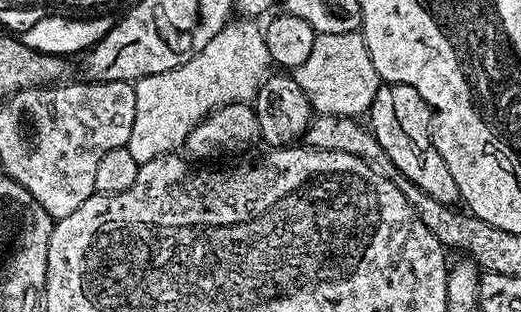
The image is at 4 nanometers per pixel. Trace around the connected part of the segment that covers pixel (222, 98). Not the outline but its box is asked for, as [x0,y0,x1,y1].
[131,18,273,164]

